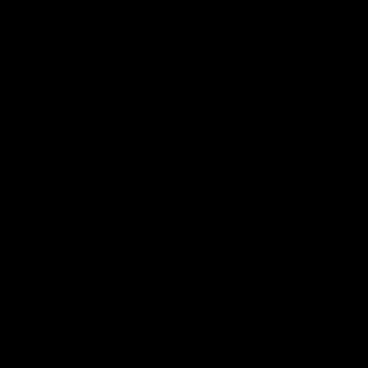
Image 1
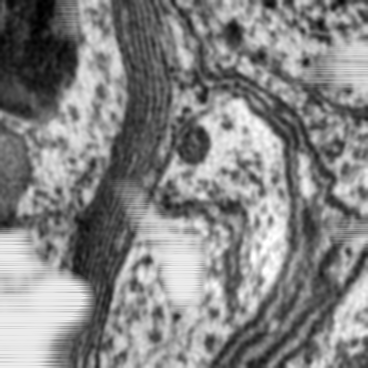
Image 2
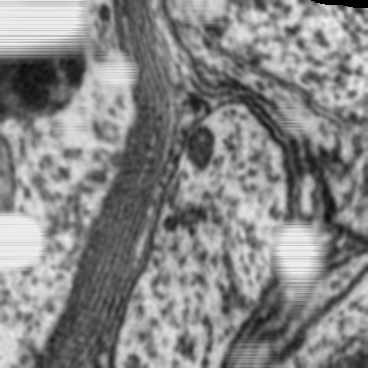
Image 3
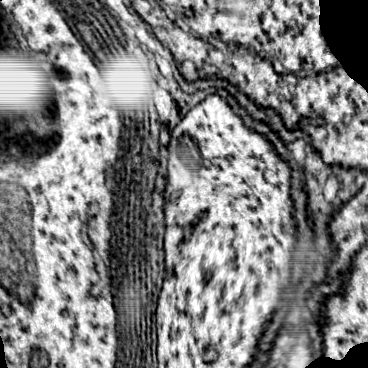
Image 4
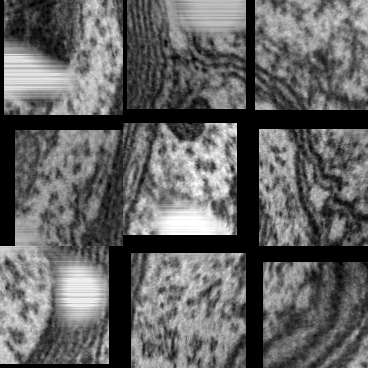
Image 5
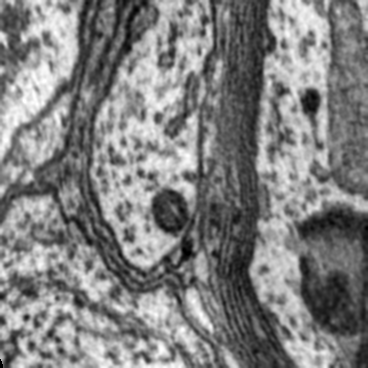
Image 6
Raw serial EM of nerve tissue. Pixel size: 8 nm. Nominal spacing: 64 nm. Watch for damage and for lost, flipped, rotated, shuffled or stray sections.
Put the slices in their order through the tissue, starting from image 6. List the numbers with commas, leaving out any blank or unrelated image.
6, 4, 3, 2, 5

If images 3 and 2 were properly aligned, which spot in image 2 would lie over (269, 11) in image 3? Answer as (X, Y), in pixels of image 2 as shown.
(282, 6)

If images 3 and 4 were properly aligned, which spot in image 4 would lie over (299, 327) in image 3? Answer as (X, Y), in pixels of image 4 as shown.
(354, 283)

